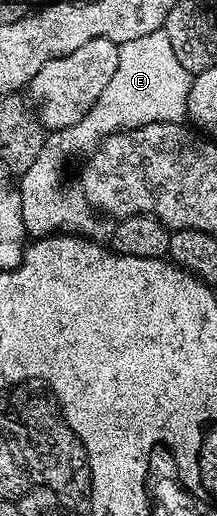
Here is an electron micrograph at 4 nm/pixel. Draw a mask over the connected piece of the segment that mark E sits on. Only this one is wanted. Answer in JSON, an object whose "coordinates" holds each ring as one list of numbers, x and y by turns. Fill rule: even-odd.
{"coordinates":[[165,30,148,33,148,37,136,37,136,41,121,44,117,51,116,73,112,73,108,89,96,97,96,105,92,105,76,125,49,132,36,161,21,172,20,201,27,236,44,239,48,235,77,233,105,244,112,237,115,220,95,211,81,190,62,191,62,162,69,155,89,156,106,136,118,131,131,131,149,123,182,123,186,119,192,75,176,61]]}

